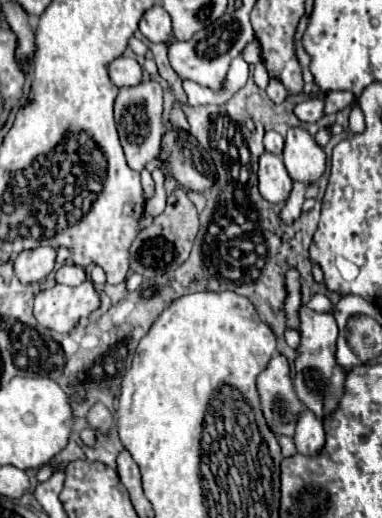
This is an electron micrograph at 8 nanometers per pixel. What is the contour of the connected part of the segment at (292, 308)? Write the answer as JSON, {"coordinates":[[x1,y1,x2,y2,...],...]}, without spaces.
{"coordinates":[[291,269,287,273,287,301,285,301,285,313,287,313,287,327,299,329,299,317,297,309,301,305,301,295,299,295,299,273]]}

